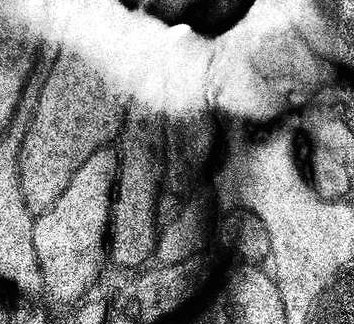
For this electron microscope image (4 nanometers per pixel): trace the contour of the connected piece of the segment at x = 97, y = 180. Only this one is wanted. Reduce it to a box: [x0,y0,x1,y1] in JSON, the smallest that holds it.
[32,147,118,305]

